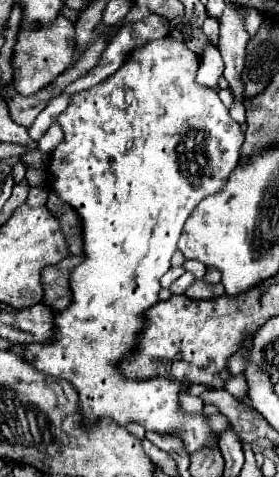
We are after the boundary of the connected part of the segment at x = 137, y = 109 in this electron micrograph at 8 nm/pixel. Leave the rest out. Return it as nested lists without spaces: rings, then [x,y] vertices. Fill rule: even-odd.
[[[163,37],[163,39],[157,39],[157,41],[149,41],[137,49],[133,49],[133,53],[129,53],[131,57],[127,57],[125,65],[121,69],[117,69],[115,75],[107,77],[105,81],[101,81],[99,85],[95,85],[93,89],[85,89],[81,93],[75,93],[67,105],[67,109],[57,117],[57,123],[61,125],[63,133],[65,133],[65,141],[53,151],[53,155],[49,157],[49,171],[53,173],[55,181],[51,183],[51,187],[55,189],[55,193],[59,195],[61,201],[69,203],[81,217],[81,223],[83,223],[83,239],[85,239],[85,255],[87,259],[75,267],[71,271],[71,277],[69,277],[69,283],[71,283],[71,289],[73,289],[73,303],[69,309],[61,311],[55,319],[57,327],[55,327],[55,341],[47,343],[47,345],[25,345],[25,359],[37,367],[41,373],[47,373],[51,377],[59,377],[59,379],[67,379],[75,385],[75,389],[79,391],[79,399],[81,399],[81,411],[85,413],[85,419],[87,421],[95,421],[99,417],[113,417],[113,421],[117,421],[119,425],[127,425],[129,421],[137,421],[141,423],[147,431],[155,431],[155,433],[175,433],[179,435],[183,441],[185,441],[185,447],[189,453],[201,449],[201,447],[211,447],[219,435],[213,433],[209,429],[209,425],[205,423],[205,417],[203,413],[201,415],[187,415],[181,411],[179,407],[179,389],[181,385],[177,381],[171,381],[171,379],[163,379],[163,377],[155,377],[155,379],[147,379],[147,381],[125,381],[119,373],[117,373],[117,361],[123,357],[123,355],[129,355],[131,349],[133,349],[133,339],[137,339],[137,335],[141,333],[143,329],[143,321],[145,321],[145,311],[149,309],[149,305],[155,305],[159,301],[159,291],[161,291],[161,285],[159,285],[159,279],[169,271],[171,267],[171,257],[173,253],[177,251],[177,241],[179,241],[179,235],[181,235],[181,229],[187,221],[187,217],[191,215],[191,211],[199,205],[201,199],[217,193],[219,189],[223,189],[225,185],[225,179],[229,177],[229,173],[233,171],[233,167],[239,163],[239,149],[243,145],[243,131],[239,127],[239,123],[235,123],[231,117],[229,117],[229,111],[227,107],[221,103],[219,99],[219,93],[211,87],[205,87],[205,85],[199,85],[195,81],[197,77],[197,71],[199,71],[199,65],[201,65],[201,59],[197,53],[193,53],[185,39],[175,39],[175,37]]]

